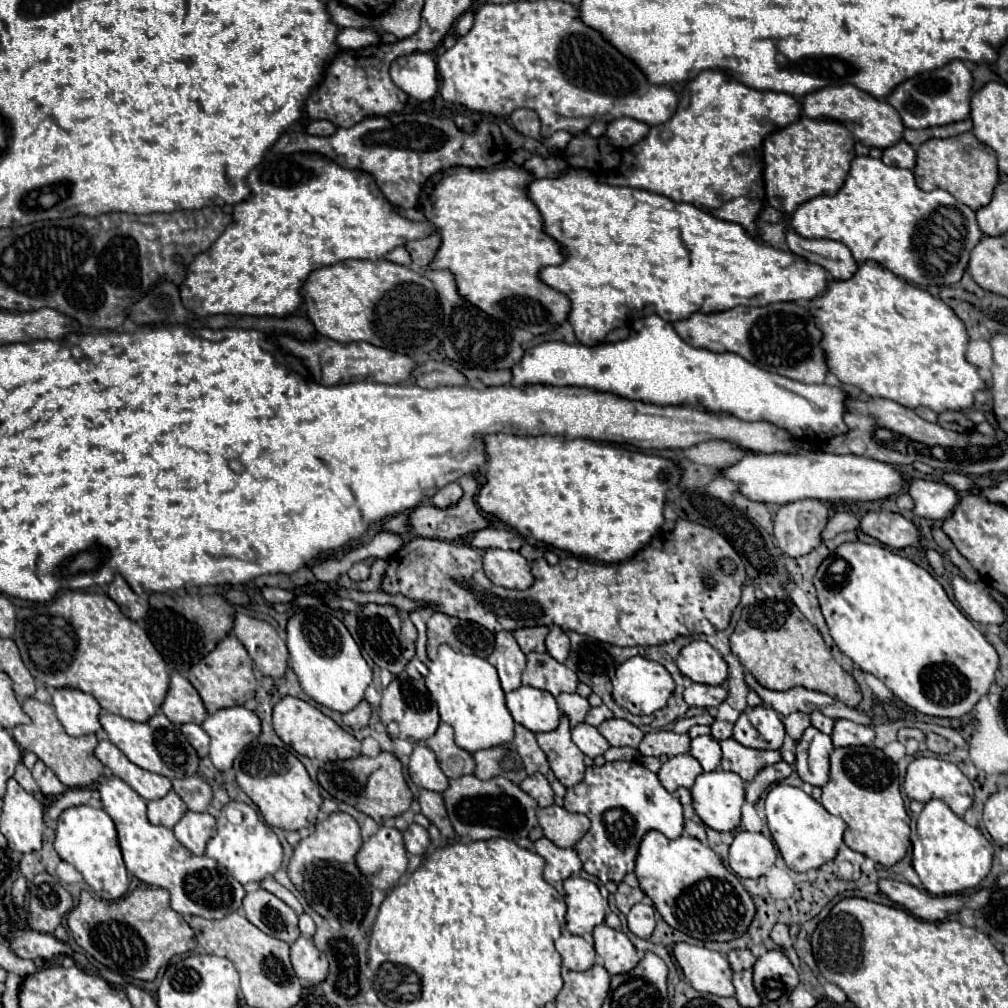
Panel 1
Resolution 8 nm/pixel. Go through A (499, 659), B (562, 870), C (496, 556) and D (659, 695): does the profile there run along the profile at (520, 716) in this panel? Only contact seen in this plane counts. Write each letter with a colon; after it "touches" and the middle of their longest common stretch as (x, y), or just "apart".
A: touches (513, 689)
B: apart
C: apart
D: apart

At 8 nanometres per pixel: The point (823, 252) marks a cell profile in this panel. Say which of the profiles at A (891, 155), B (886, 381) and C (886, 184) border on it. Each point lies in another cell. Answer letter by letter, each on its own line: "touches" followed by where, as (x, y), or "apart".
A: apart
B: touches (846, 279)
C: touches (827, 239)

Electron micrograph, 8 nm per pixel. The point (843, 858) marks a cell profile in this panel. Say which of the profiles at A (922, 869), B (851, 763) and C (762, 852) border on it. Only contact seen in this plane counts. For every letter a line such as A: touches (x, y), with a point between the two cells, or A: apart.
A: apart
B: touches (853, 849)
C: apart

